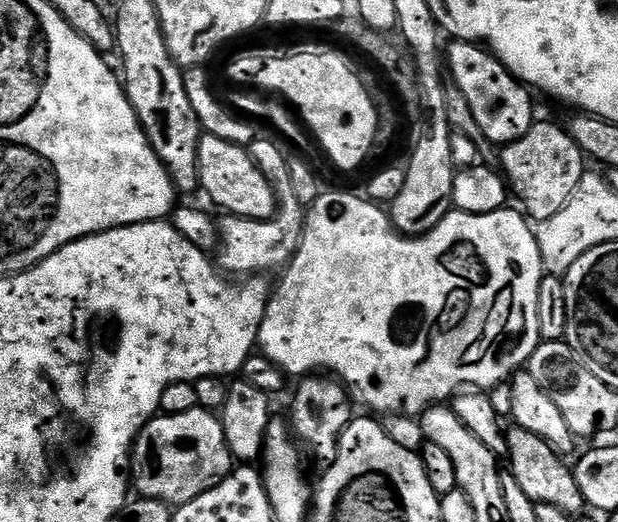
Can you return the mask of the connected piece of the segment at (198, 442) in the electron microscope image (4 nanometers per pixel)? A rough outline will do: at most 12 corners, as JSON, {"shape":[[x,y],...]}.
{"shape":[[161,413],[133,444],[138,496],[180,505],[234,466],[220,418]]}

